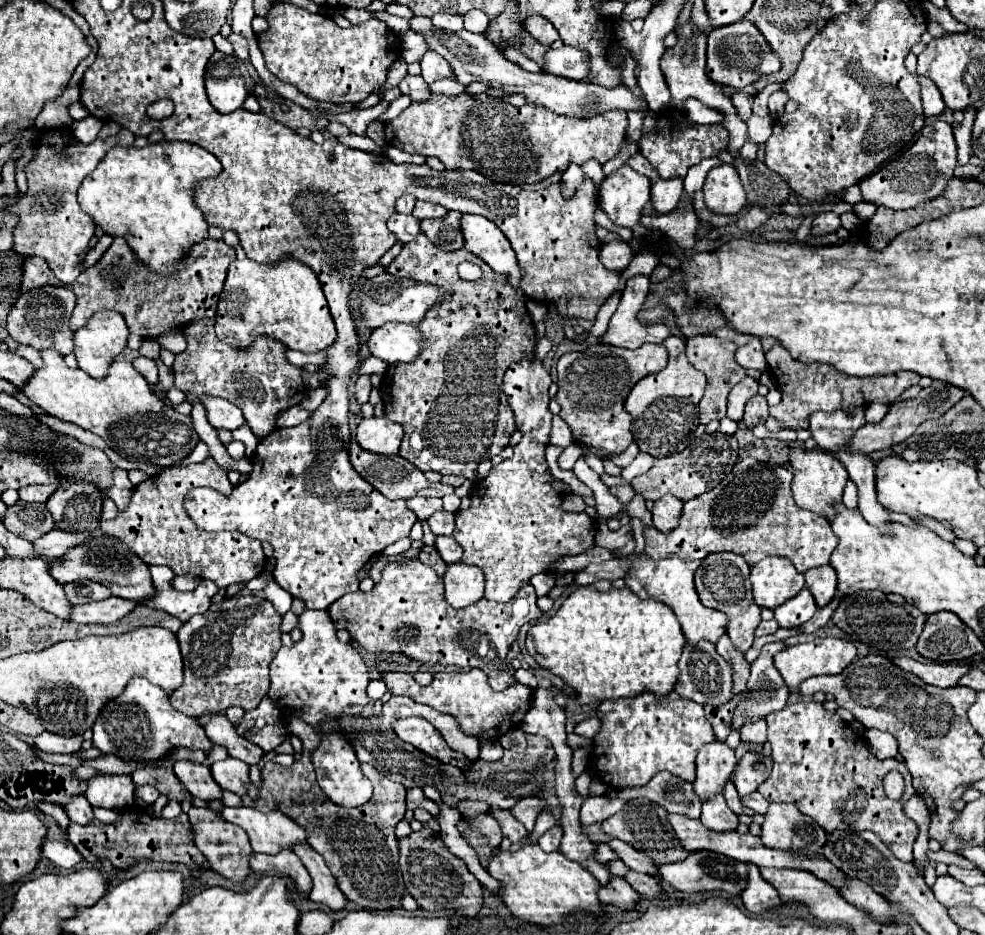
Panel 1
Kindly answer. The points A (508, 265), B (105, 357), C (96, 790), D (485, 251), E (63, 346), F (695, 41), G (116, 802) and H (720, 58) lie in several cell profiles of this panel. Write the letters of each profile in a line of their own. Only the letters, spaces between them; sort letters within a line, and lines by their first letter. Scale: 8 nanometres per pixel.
A D
B
C G
E
F
H

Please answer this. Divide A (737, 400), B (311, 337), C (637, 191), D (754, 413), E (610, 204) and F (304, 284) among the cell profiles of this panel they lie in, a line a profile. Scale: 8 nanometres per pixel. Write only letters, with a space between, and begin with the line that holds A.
A
B F
C E
D

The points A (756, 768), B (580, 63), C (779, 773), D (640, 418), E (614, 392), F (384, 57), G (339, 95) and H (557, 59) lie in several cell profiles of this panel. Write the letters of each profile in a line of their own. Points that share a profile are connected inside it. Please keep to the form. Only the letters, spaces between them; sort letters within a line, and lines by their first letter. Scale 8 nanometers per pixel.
A
B H
C
D
E
F G

